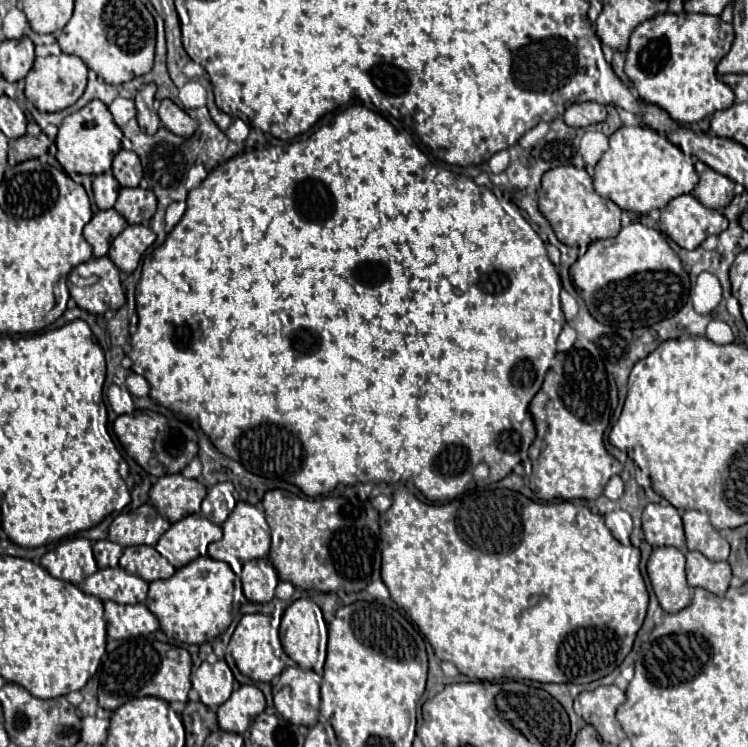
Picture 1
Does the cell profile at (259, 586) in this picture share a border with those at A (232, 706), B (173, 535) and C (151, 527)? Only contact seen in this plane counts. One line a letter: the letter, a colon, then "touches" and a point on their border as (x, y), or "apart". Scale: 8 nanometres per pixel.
A: apart
B: apart
C: apart

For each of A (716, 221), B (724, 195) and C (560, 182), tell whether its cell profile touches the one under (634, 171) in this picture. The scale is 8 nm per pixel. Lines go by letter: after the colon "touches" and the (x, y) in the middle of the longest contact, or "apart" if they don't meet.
A: touches (674, 198)
B: touches (697, 175)
C: touches (603, 196)

